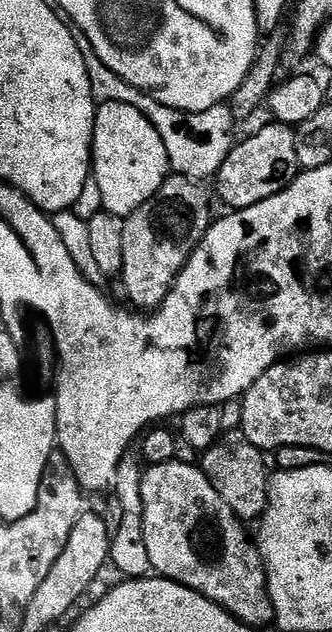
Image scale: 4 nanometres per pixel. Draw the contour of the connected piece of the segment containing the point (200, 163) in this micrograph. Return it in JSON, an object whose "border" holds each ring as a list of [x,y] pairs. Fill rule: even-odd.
{"border":[[[79,38],[79,47],[85,56],[85,64],[89,68],[89,84],[93,88],[96,103],[120,102],[137,108],[137,112],[145,115],[153,124],[153,128],[157,128],[161,140],[165,140],[165,152],[169,156],[171,170],[178,177],[192,180],[214,179],[237,141],[237,135],[235,135],[237,119],[230,105],[214,106],[205,112],[189,112],[188,114],[184,110],[165,108],[165,104],[157,104],[157,100],[125,84],[125,80],[121,80],[117,72],[109,72],[101,56],[93,52],[93,44],[89,44],[87,38]]]}

